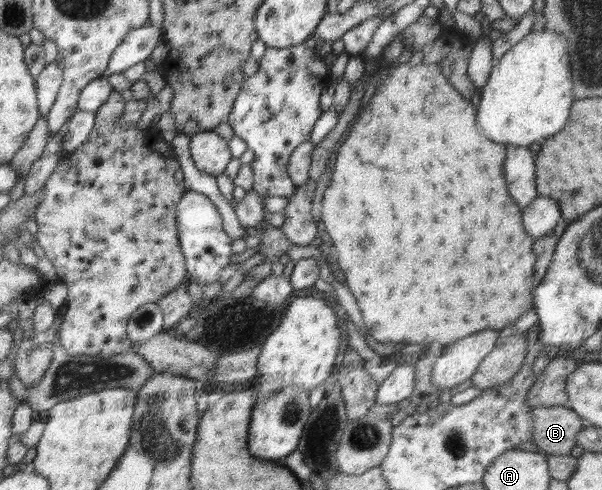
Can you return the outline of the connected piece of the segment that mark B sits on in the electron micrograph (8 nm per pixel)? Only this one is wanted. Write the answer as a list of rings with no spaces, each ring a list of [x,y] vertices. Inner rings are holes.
[[[566,406],[535,407],[530,411],[533,420],[532,439],[540,453],[570,454],[576,446],[576,435],[586,422]]]

